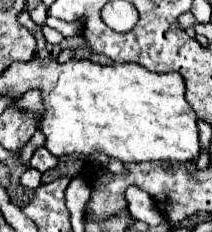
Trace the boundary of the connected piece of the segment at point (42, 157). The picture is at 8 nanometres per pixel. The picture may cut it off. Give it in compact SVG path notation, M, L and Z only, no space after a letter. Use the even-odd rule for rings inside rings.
M37 148L37 150L33 152L33 156L31 156L29 164L31 164L31 168L37 168L39 172L45 172L45 170L55 168L57 160L49 154L49 150L47 150L47 148Z

